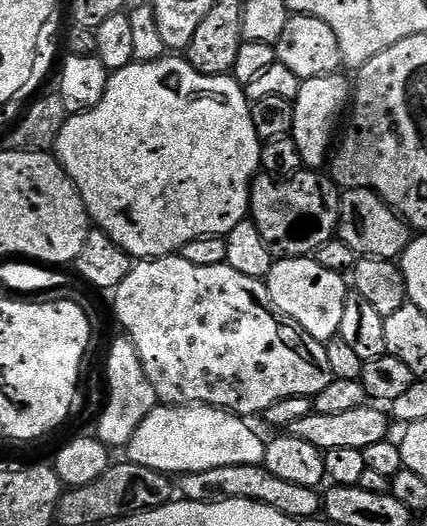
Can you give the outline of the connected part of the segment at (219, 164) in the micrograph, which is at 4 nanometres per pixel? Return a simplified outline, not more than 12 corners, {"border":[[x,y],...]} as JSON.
{"border":[[169,54],[112,73],[55,155],[134,258],[249,216],[245,89]]}

